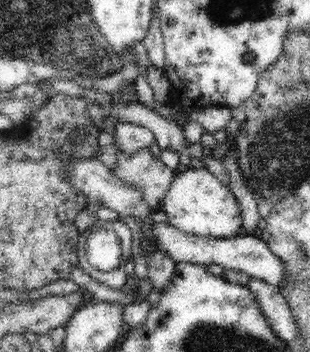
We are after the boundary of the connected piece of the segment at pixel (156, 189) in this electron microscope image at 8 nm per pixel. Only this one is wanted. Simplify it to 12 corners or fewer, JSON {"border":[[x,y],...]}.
{"border":[[148,148],[118,150],[114,175],[141,189],[147,206],[166,196],[176,172]]}

